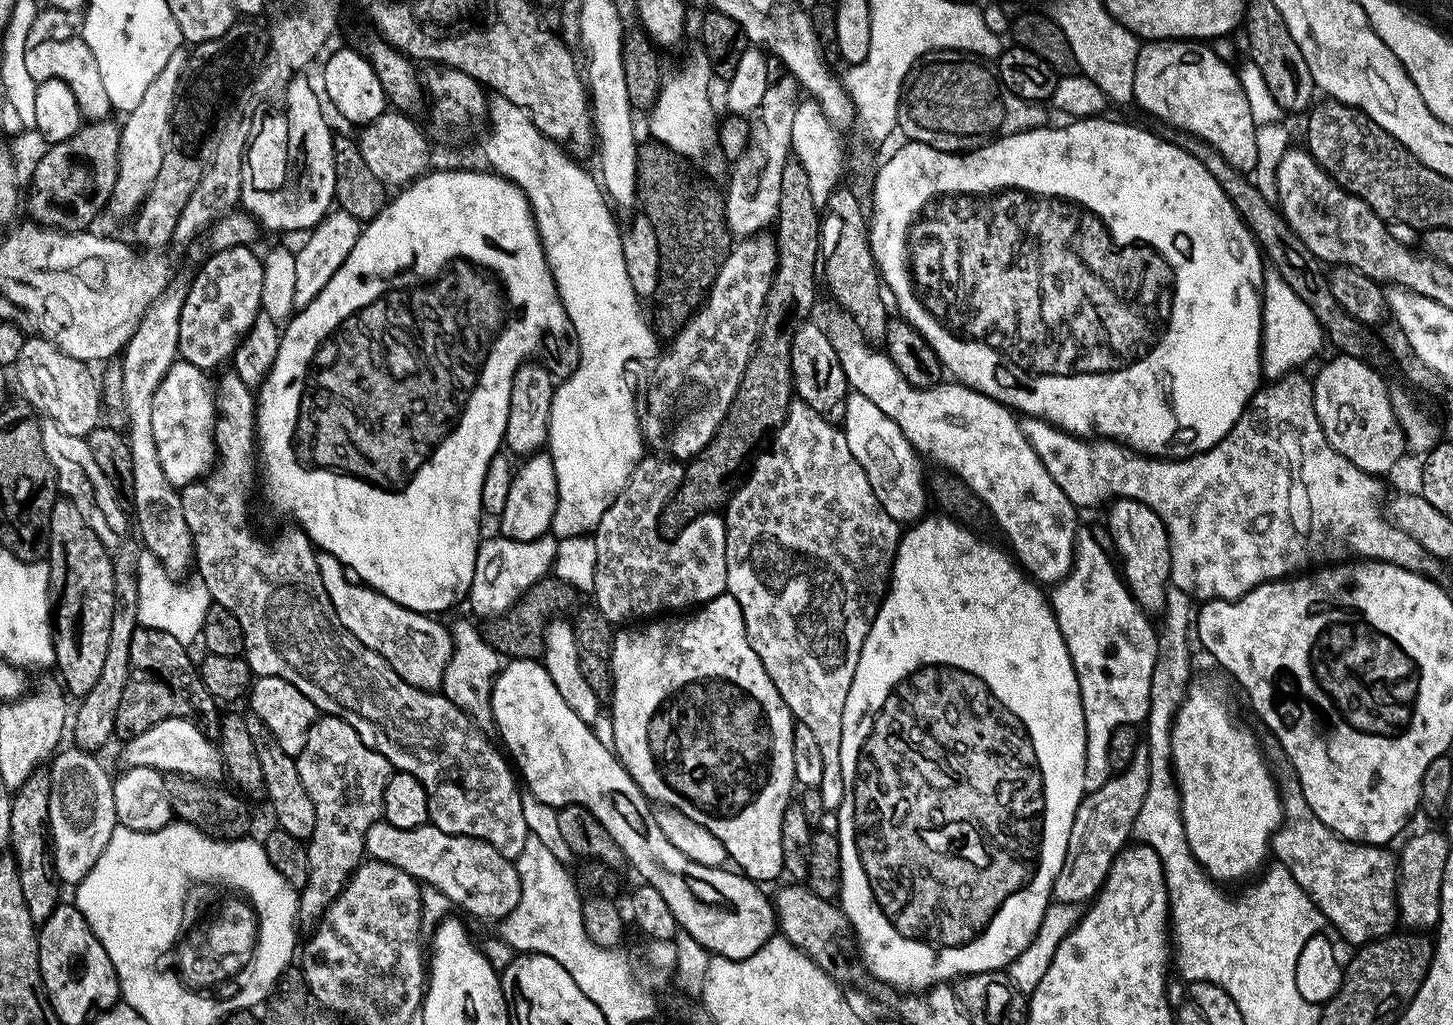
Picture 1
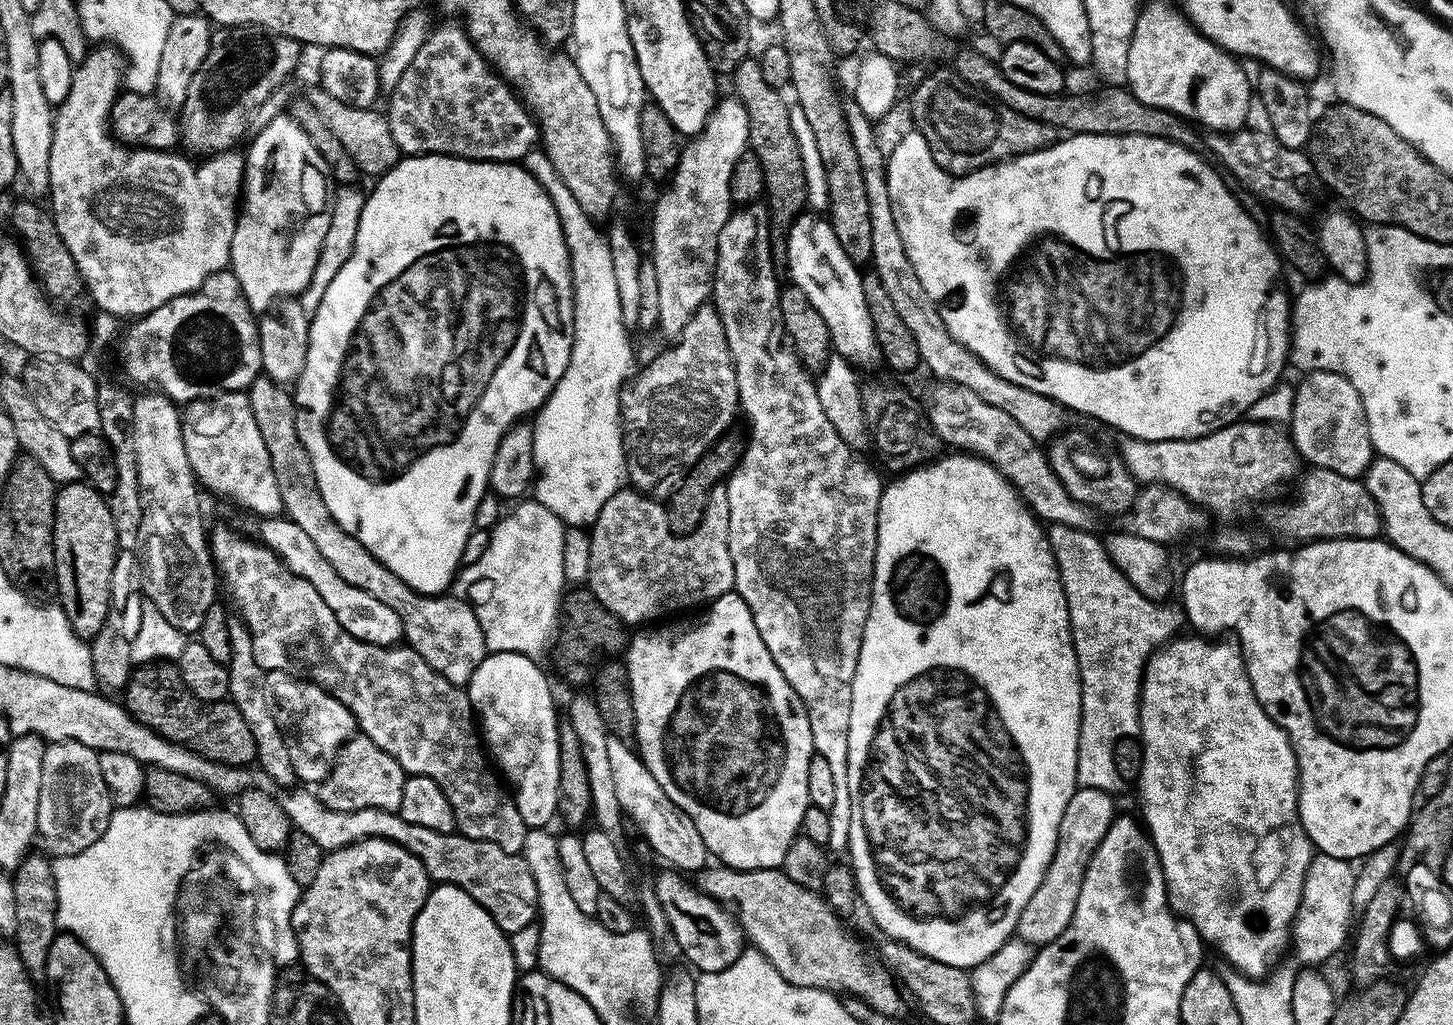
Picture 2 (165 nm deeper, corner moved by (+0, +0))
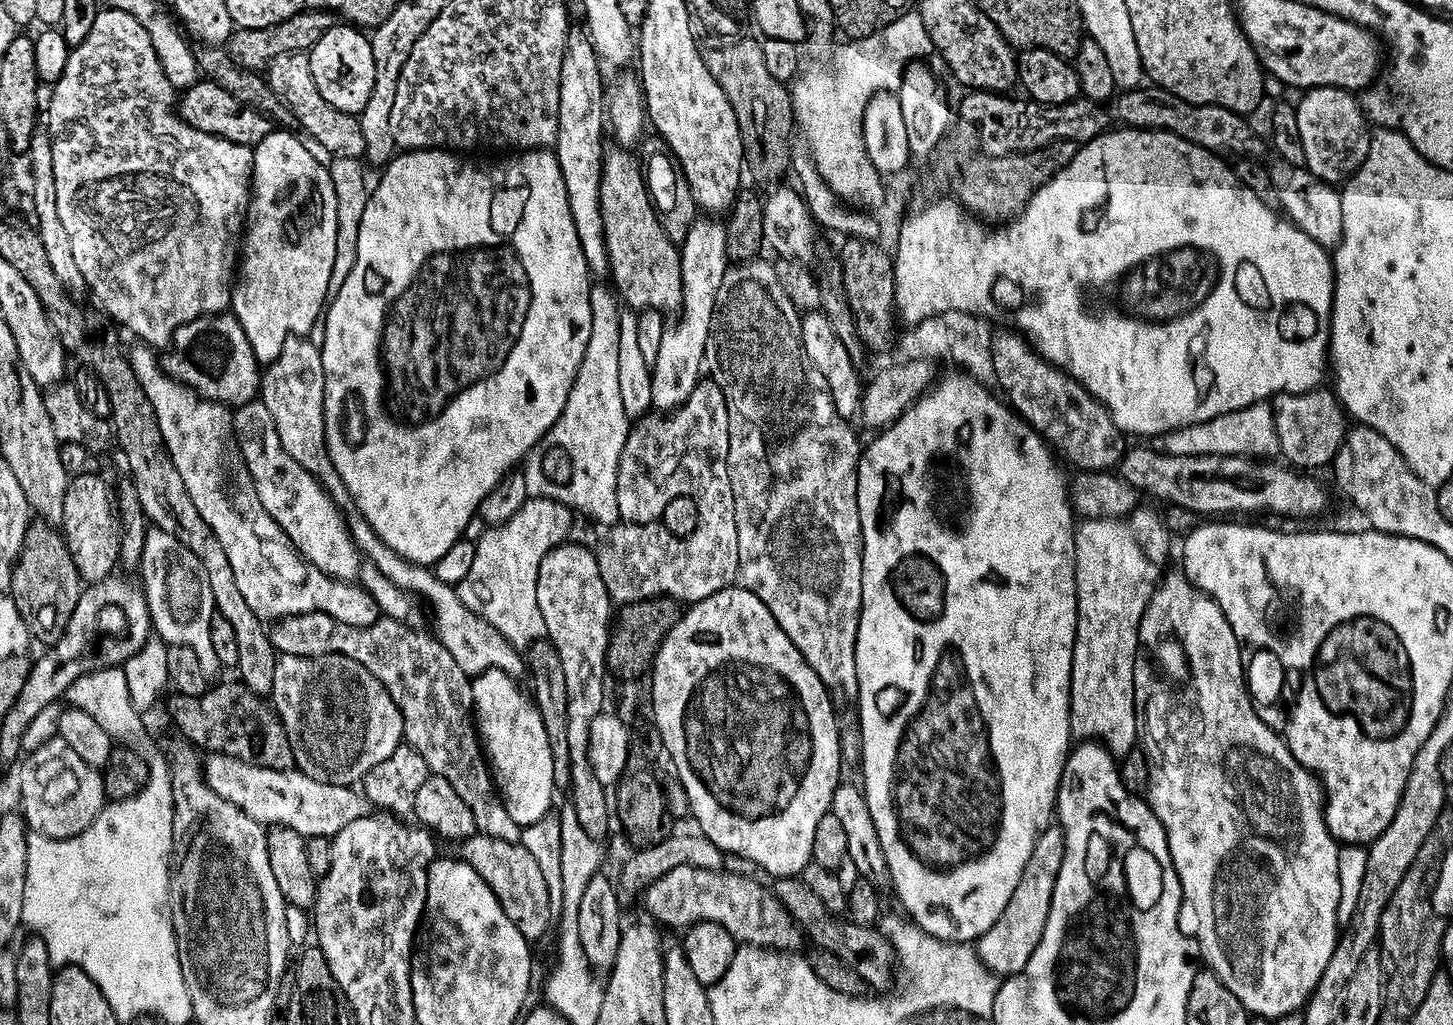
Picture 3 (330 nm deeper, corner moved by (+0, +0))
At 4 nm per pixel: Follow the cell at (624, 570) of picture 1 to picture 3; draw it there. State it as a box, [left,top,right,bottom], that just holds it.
[596,506,740,602]

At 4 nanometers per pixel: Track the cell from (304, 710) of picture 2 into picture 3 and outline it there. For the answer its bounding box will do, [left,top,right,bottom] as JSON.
[270,652,404,785]

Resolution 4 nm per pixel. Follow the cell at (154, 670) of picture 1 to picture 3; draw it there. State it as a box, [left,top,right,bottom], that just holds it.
[168,678,294,772]

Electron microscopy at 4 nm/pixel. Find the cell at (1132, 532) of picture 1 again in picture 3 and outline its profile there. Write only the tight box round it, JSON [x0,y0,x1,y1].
[991,331,1126,472]

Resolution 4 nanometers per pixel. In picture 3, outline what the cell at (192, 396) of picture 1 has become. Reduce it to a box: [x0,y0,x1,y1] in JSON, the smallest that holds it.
[232,398,362,581]

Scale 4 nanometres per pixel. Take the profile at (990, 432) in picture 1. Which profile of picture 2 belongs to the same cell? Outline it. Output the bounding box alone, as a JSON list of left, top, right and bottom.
[786,210,881,369]

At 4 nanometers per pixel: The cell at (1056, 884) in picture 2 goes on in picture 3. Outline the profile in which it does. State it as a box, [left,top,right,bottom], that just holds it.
[974,826,1064,978]

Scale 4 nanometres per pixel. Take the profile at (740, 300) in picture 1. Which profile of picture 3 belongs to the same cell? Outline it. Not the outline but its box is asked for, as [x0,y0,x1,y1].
[616,378,728,524]

